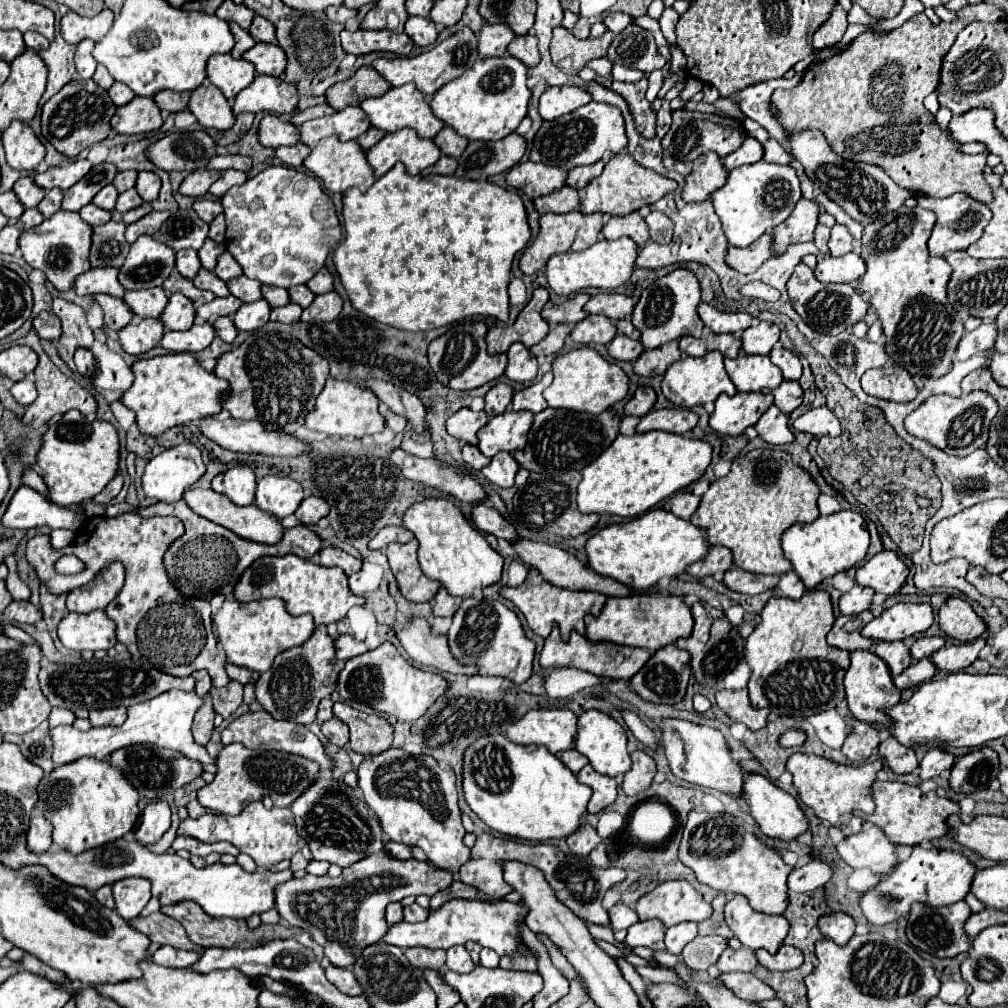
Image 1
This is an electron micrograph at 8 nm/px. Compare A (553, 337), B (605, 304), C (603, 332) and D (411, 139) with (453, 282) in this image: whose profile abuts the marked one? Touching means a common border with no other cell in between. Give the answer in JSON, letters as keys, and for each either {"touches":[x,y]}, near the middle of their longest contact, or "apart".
{"A":"apart","B":"apart","C":"apart","D":{"touches":[404,168]}}

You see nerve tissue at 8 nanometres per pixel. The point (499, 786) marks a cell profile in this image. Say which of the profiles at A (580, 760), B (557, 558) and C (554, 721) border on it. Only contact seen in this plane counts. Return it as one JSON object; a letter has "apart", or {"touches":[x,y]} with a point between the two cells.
{"A":{"touches":[565,765]},"B":"apart","C":{"touches":[530,744]}}

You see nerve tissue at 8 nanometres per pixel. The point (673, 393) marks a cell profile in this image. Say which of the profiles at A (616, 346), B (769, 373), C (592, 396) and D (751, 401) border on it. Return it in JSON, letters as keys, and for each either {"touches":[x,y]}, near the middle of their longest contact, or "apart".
{"A":"apart","B":{"touches":[728,375]},"C":"apart","D":{"touches":[727,395]}}

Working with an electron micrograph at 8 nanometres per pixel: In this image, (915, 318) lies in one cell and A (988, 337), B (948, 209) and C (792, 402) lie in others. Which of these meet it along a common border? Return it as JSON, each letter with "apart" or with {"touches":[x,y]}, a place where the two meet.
{"A":{"touches":[958,344]},"B":{"touches":[931,231]},"C":"apart"}

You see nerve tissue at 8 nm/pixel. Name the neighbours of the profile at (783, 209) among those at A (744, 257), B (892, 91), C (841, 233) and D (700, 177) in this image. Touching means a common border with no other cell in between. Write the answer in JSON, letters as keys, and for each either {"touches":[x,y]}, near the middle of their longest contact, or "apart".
{"A":{"touches":[748,245]},"B":"apart","C":"apart","D":{"touches":[721,186]}}

